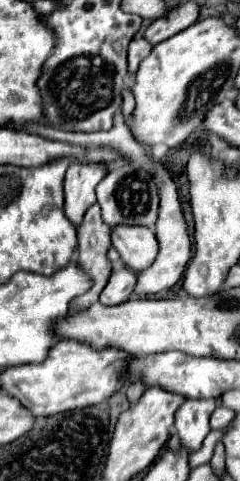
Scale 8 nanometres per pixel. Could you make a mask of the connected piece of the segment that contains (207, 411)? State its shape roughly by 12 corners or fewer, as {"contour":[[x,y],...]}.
{"contour":[[187,399],[175,429],[189,451],[211,431],[215,399]]}

